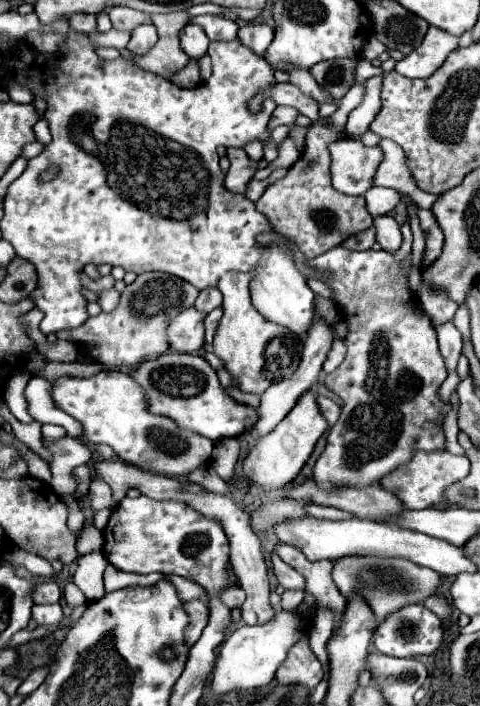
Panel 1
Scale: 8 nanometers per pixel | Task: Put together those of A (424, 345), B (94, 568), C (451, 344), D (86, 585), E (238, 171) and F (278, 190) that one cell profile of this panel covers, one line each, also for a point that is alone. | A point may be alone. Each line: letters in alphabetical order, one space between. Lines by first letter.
A
B D
C
E
F

